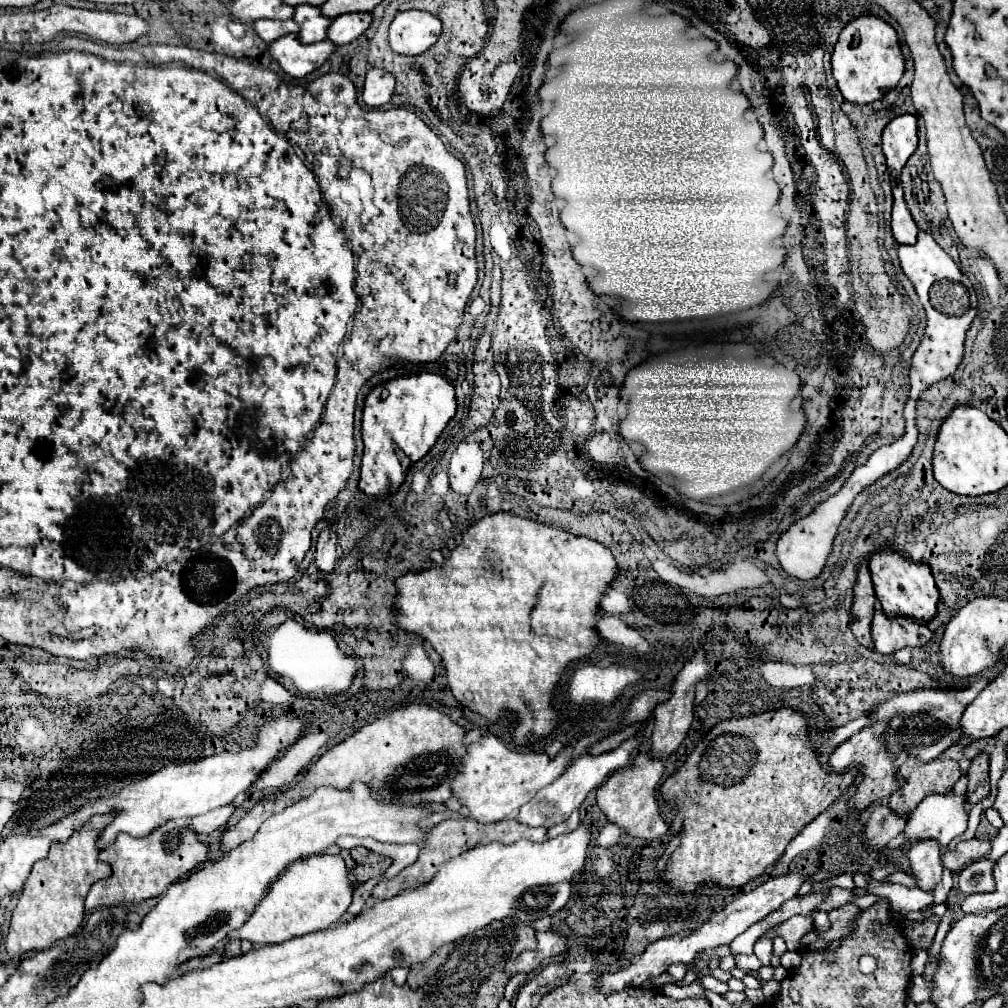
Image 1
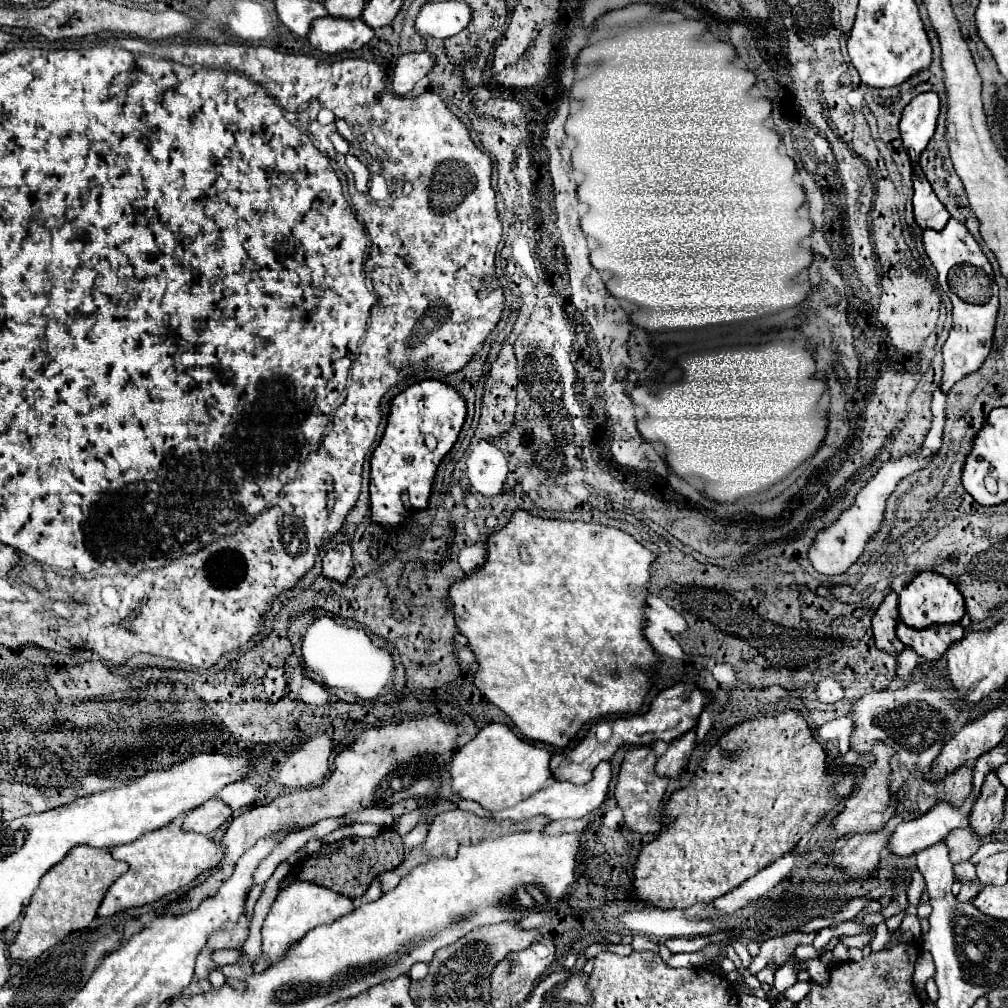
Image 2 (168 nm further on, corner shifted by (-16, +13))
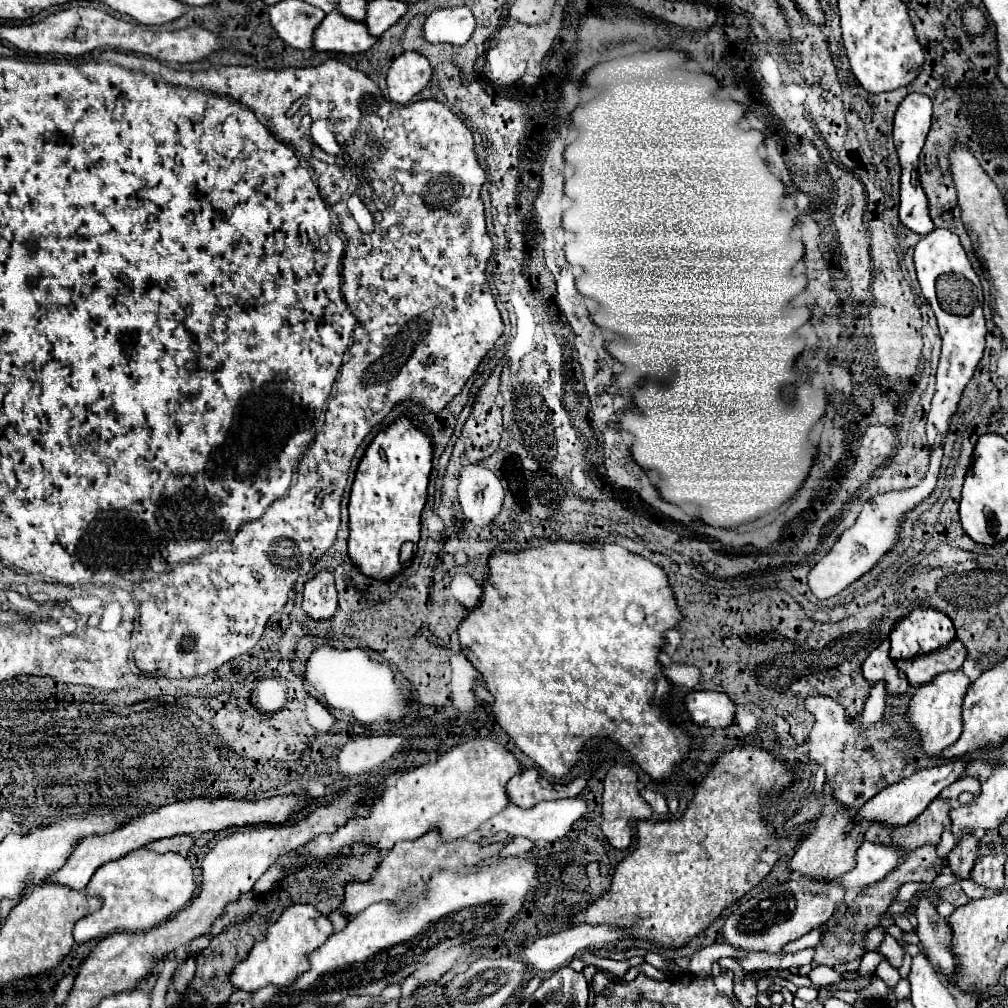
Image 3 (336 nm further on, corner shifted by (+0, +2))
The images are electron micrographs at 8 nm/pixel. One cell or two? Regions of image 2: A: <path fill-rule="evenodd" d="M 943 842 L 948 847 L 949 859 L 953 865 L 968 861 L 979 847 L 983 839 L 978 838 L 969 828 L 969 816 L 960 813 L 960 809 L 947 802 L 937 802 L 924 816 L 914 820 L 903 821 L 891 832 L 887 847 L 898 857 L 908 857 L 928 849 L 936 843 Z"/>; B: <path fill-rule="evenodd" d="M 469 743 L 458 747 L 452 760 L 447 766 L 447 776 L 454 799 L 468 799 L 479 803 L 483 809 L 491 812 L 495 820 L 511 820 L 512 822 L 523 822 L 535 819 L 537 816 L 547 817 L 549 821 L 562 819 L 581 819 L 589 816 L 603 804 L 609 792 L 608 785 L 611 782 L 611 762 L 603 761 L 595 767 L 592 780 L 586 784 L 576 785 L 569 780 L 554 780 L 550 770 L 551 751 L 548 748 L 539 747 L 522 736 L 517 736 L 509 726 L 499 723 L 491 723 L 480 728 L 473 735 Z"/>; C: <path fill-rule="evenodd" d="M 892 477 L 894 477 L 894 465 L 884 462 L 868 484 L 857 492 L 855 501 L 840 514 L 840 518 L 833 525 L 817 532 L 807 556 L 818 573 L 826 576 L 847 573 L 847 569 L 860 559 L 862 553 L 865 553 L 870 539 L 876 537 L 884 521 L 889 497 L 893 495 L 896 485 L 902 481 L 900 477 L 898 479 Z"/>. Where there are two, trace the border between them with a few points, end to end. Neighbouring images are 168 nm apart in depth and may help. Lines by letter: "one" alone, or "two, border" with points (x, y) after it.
A: two, border (968, 827), (954, 828), (943, 841)
B: two, border (553, 780), (515, 804), (491, 812)
C: one

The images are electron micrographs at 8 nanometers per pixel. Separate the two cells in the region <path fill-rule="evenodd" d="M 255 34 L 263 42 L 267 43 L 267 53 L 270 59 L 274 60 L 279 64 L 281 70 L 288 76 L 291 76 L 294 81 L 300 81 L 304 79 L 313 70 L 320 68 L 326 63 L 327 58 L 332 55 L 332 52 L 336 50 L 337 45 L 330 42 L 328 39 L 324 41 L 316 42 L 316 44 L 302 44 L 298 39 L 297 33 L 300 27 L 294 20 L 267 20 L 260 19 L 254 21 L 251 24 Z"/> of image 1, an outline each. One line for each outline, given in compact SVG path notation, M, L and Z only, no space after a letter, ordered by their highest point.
M260 19L251 24L255 34L263 42L269 44L286 36L286 34L298 33L300 27L294 20L267 20Z
M293 33L269 43L267 53L285 74L291 76L294 81L300 81L325 64L336 47L337 45L328 39L316 44L302 44L297 33Z

